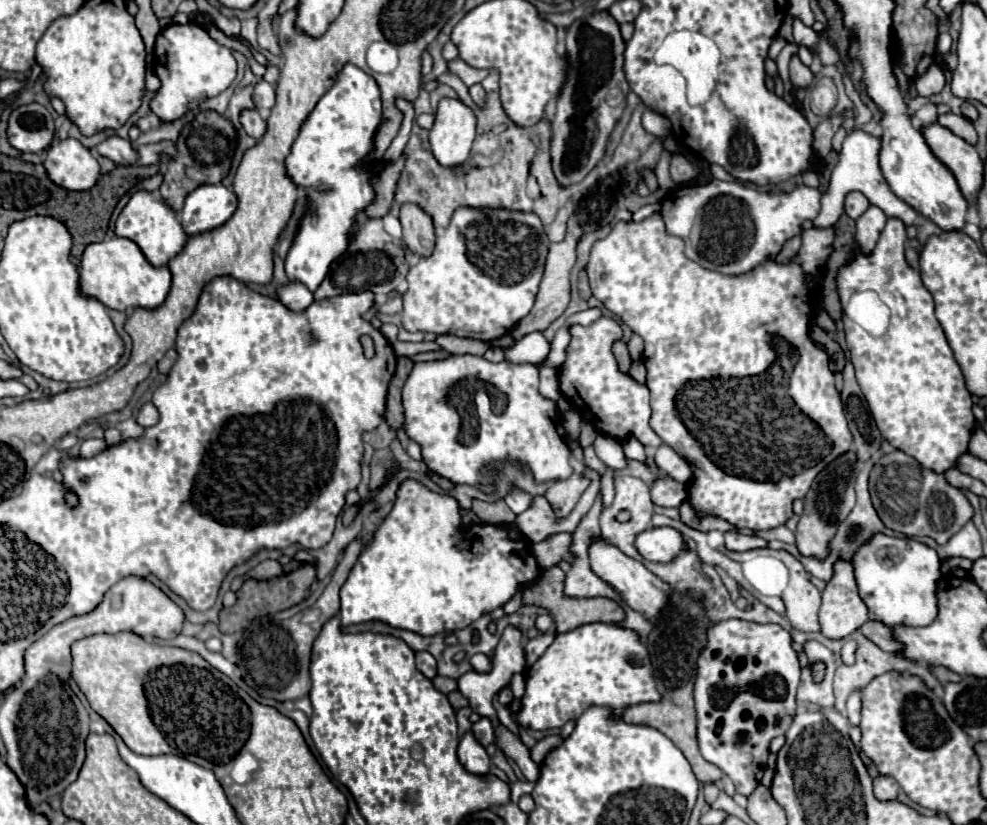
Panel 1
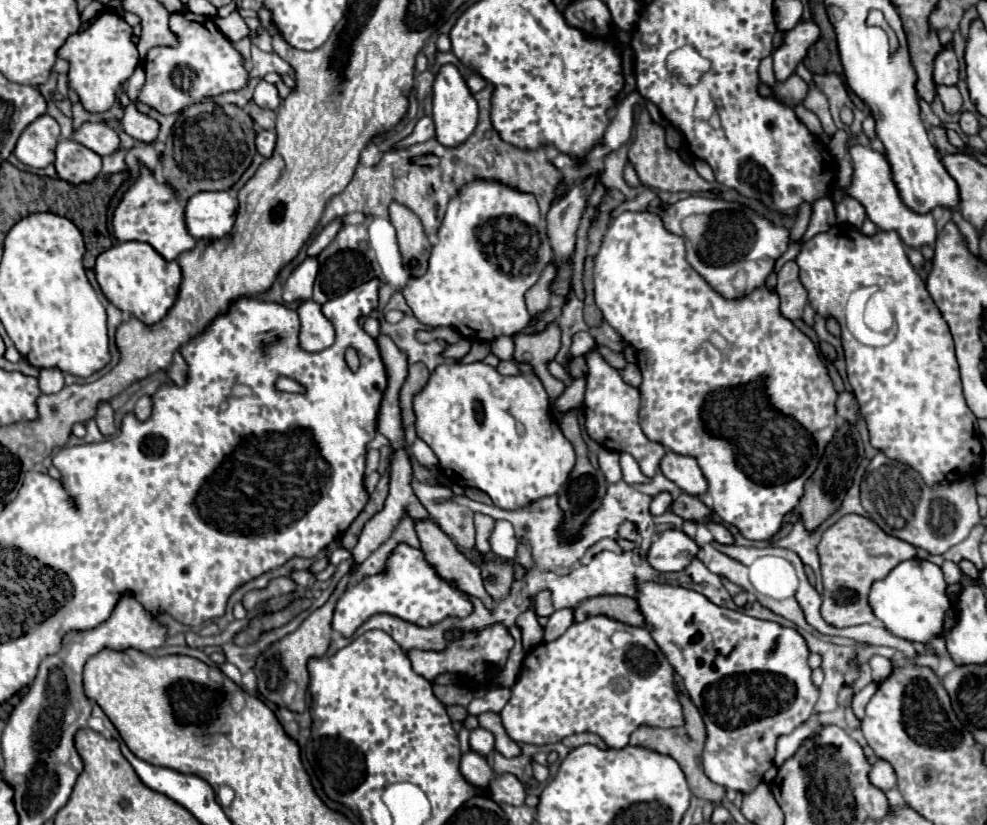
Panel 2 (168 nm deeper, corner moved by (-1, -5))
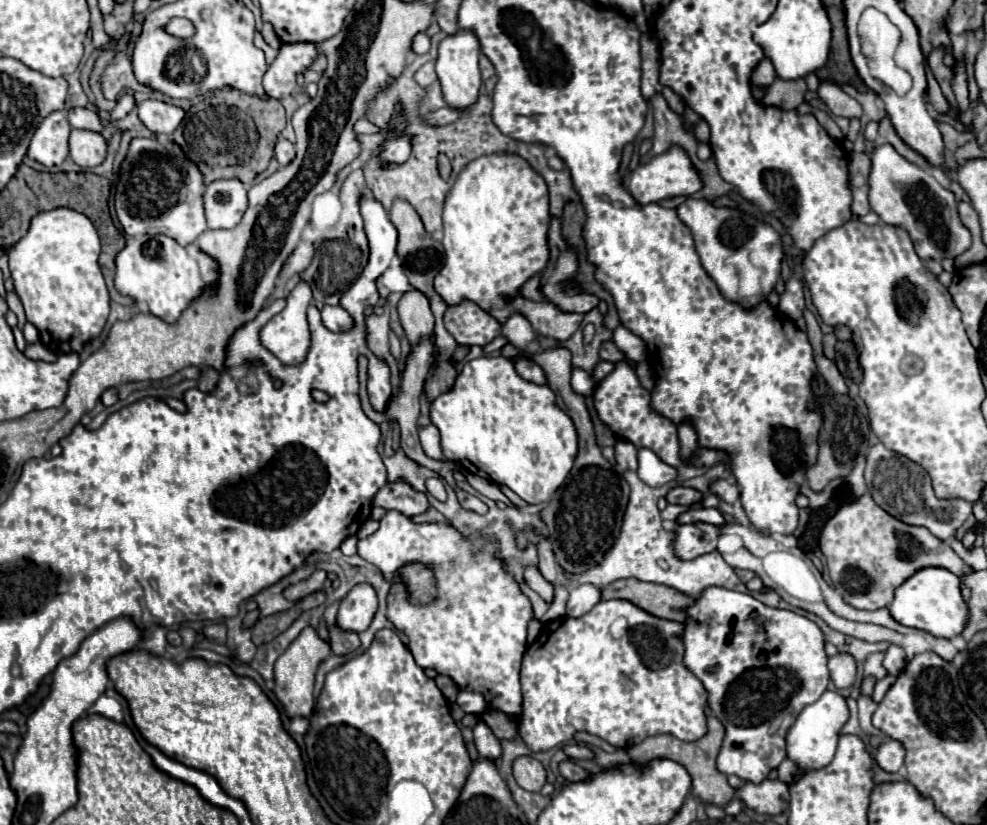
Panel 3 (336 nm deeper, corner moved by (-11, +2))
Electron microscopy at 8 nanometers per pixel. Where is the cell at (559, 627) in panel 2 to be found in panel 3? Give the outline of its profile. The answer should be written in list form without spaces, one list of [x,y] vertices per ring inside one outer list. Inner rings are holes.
[[[576,585],[572,591],[570,591],[570,597],[568,597],[568,609],[566,609],[566,615],[570,617],[582,617],[584,613],[588,613],[598,601],[600,601],[602,593],[598,587],[592,587],[592,585]]]

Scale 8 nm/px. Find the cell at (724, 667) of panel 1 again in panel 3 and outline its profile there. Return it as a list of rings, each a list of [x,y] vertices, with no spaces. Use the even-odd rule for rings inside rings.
[[[708,587],[692,607],[686,609],[688,613],[688,621],[686,621],[686,629],[684,629],[684,645],[686,645],[686,655],[684,655],[684,665],[702,681],[702,685],[706,687],[708,691],[708,705],[710,705],[710,711],[714,717],[718,717],[722,721],[722,725],[726,727],[726,737],[724,737],[724,743],[722,743],[722,749],[720,749],[720,755],[718,755],[718,769],[724,773],[724,775],[738,775],[740,779],[744,781],[750,781],[750,783],[762,783],[768,773],[772,771],[772,761],[770,761],[770,753],[786,753],[786,733],[788,729],[794,725],[798,713],[814,703],[826,689],[828,689],[828,683],[830,683],[830,673],[828,673],[828,655],[824,653],[824,635],[820,631],[820,627],[806,619],[804,615],[798,615],[794,611],[788,611],[788,609],[776,609],[776,607],[768,607],[764,605],[762,601],[754,599],[752,595],[748,593],[738,593],[738,591],[730,591],[730,589],[722,589],[722,587]]]

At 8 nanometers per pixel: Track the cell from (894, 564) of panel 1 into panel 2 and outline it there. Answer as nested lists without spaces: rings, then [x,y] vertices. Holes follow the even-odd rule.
[[[904,560],[882,580],[876,580],[868,594],[868,604],[874,616],[886,626],[886,630],[898,638],[910,642],[928,642],[940,634],[944,624],[944,614],[950,608],[950,598],[946,596],[946,580],[940,566],[930,560]]]

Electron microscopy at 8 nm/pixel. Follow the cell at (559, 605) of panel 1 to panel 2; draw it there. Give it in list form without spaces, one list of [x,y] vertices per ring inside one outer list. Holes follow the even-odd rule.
[[[596,596],[588,598],[574,608],[574,622],[582,622],[588,616],[608,616],[628,626],[644,626],[644,616],[638,610],[634,598],[628,596]]]

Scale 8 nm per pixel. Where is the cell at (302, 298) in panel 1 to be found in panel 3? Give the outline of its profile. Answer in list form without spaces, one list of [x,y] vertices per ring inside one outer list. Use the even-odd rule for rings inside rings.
[[[326,305],[322,309],[322,321],[334,333],[350,331],[354,327],[354,319],[350,317],[350,313],[344,307],[330,307],[330,305]]]

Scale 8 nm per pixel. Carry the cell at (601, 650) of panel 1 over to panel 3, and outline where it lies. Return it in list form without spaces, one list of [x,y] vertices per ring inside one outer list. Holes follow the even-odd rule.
[[[610,599],[610,601],[600,601],[590,613],[582,615],[582,617],[560,617],[560,619],[554,619],[554,621],[548,621],[542,625],[538,637],[534,639],[534,643],[528,647],[528,651],[524,653],[524,661],[522,661],[522,675],[520,675],[520,681],[522,681],[522,697],[524,697],[524,703],[522,703],[522,717],[520,717],[520,723],[518,723],[518,733],[520,737],[524,739],[524,743],[528,745],[530,751],[538,753],[538,751],[548,751],[564,741],[570,741],[574,737],[574,733],[578,731],[586,731],[590,735],[596,735],[604,741],[608,741],[610,745],[614,747],[622,747],[622,749],[628,749],[640,741],[644,741],[646,737],[650,735],[672,735],[680,741],[698,741],[706,735],[706,707],[708,707],[708,693],[704,689],[704,685],[700,683],[700,679],[696,679],[696,675],[692,675],[682,659],[684,659],[684,643],[682,643],[682,631],[684,631],[684,623],[678,623],[678,621],[668,621],[668,619],[660,619],[660,617],[654,617],[654,615],[648,615],[644,609],[636,607],[634,603],[626,601],[626,599]],[[618,617],[624,617],[628,621],[628,635],[620,637],[620,639],[612,639],[610,635],[610,625],[612,621],[616,621]],[[632,631],[640,631],[640,645],[632,643],[630,641],[630,633]]]

